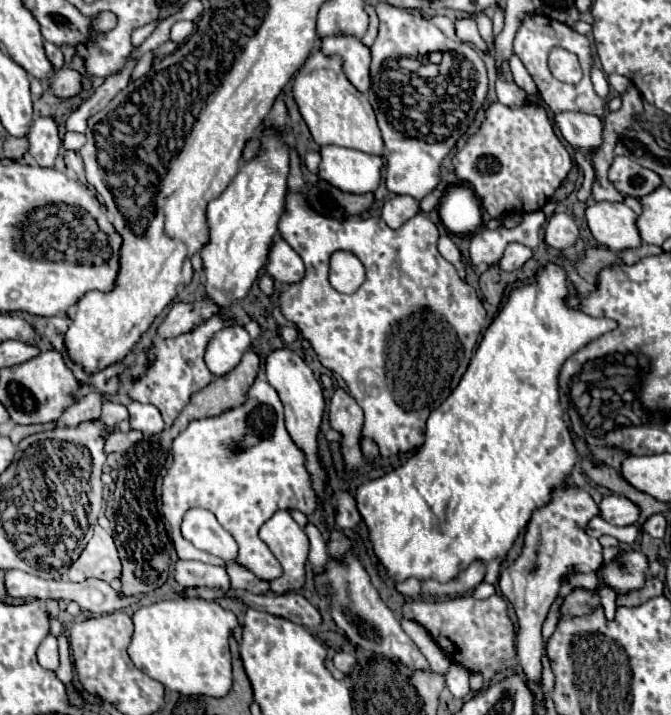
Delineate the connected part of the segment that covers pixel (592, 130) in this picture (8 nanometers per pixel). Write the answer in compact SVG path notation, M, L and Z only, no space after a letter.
M562 111L554 113L554 125L562 133L562 137L578 147L584 155L594 153L598 143L602 143L602 119L588 113L572 113Z

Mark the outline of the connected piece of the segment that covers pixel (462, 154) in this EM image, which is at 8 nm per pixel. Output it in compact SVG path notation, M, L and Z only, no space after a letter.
M498 101L484 111L480 129L456 151L454 173L460 185L470 185L490 217L540 211L572 169L572 155L554 133L552 119L542 105L506 107Z

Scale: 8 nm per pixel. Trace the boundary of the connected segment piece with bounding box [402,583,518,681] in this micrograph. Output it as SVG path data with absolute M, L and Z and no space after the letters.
M480 583L474 589L474 597L466 595L466 597L454 597L446 601L408 599L402 605L402 615L406 619L420 623L452 663L472 673L480 673L488 681L496 673L510 671L518 665L516 651L514 651L514 623L508 617L508 605L504 597L494 593L496 593L494 585Z

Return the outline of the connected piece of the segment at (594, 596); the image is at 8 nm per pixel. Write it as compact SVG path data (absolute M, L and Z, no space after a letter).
M574 589L570 595L564 597L564 603L560 607L560 617L576 617L576 615L586 615L590 607L600 605L600 597L596 591L586 591L586 589Z

